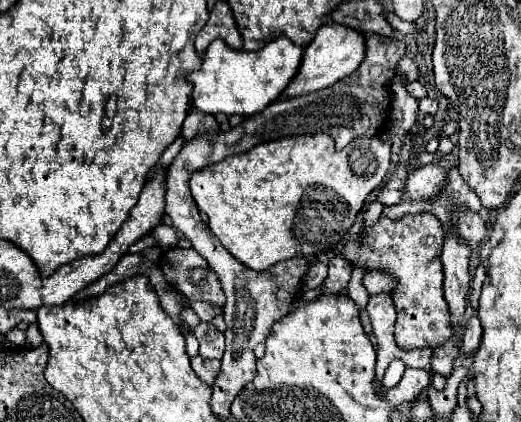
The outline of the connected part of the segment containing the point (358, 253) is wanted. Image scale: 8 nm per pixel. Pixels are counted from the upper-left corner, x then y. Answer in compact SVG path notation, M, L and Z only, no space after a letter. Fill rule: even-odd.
M431 213L405 215L399 221L381 215L373 225L363 227L351 243L341 251L353 267L365 271L383 271L393 275L397 285L391 291L397 323L395 341L401 349L423 349L441 347L455 331L451 331L449 307L443 297L443 269L441 269L441 247L443 247L443 225Z

